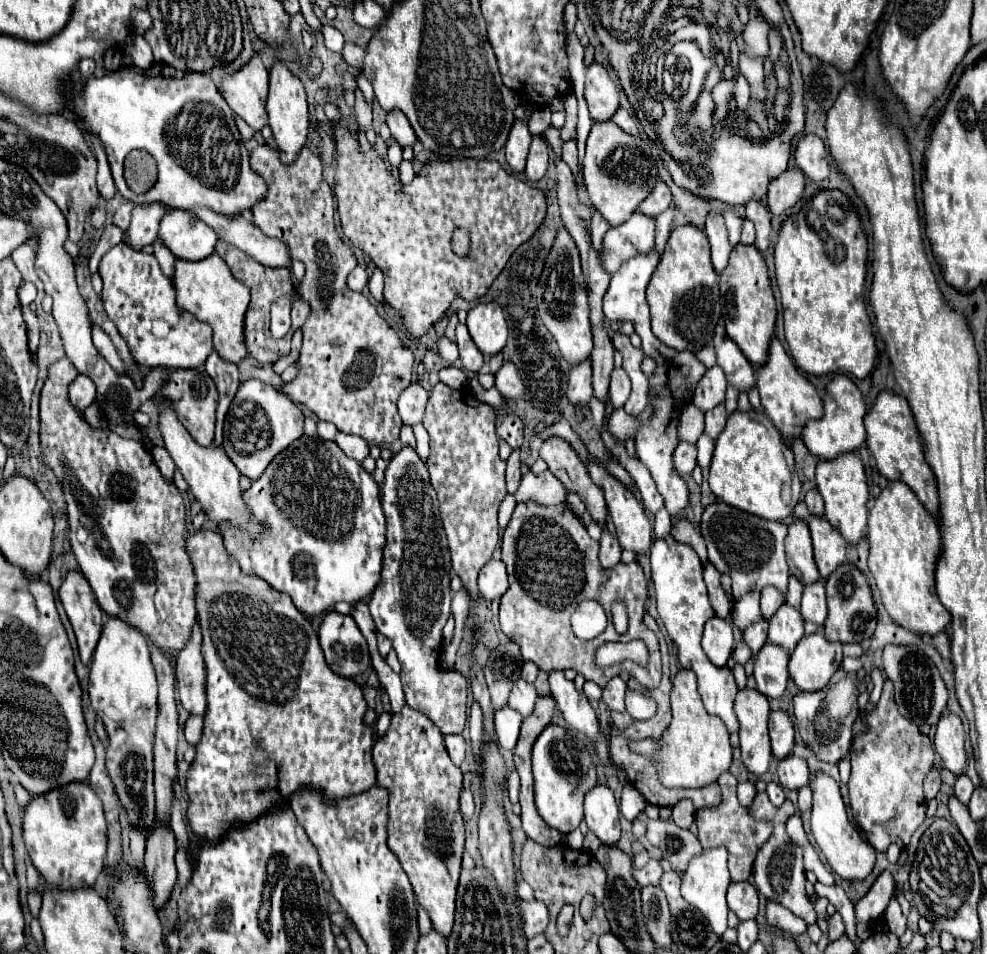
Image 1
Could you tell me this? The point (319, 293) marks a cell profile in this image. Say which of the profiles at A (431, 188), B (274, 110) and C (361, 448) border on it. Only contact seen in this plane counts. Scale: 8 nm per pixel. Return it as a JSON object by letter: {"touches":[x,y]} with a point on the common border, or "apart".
{"A":{"touches":[334,196]},"B":{"touches":[294,158]},"C":{"touches":[355,436]}}

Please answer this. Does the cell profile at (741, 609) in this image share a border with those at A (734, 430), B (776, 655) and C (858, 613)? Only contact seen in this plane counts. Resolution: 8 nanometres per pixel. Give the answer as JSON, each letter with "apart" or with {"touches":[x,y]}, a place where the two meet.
{"A":{"touches":[745,510]},"B":"apart","C":"apart"}

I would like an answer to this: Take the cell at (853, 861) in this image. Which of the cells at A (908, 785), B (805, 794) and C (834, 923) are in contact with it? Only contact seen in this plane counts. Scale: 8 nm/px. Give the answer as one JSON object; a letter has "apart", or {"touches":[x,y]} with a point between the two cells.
{"A":{"touches":[870,844]},"B":{"touches":[811,796]},"C":"apart"}

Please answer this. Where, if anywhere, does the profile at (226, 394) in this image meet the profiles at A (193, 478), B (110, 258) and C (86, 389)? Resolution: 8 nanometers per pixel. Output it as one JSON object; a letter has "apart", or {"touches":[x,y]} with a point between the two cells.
{"A":"apart","B":{"touches":[207,357]},"C":"apart"}

